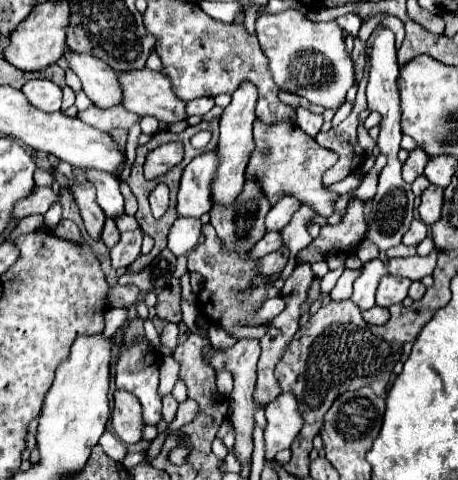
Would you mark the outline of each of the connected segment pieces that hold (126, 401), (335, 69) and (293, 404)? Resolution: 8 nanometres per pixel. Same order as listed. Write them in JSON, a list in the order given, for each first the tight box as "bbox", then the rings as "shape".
[{"bbox":[111,389,145,445],"shape":[[[121,389],[115,391],[115,409],[111,425],[115,435],[127,445],[135,445],[143,439],[145,423],[141,417],[141,403],[135,399],[135,395]]]},{"bbox":[257,9,355,107],"shape":[[[285,9],[281,13],[263,13],[257,17],[257,39],[263,53],[269,59],[269,69],[279,89],[299,93],[315,105],[339,107],[349,85],[355,83],[353,59],[345,51],[341,27],[331,23],[309,21],[297,9]]]},{"bbox":[265,393,303,463],"shape":[[[281,393],[265,407],[265,463],[269,463],[279,451],[289,449],[303,427],[303,417],[293,393]]]}]

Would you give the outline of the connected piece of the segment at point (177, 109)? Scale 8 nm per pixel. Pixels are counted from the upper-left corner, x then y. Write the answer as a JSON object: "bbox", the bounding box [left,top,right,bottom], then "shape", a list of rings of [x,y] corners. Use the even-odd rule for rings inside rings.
{"bbox":[119,69,189,123],"shape":[[[151,69],[119,73],[119,83],[123,87],[125,109],[139,117],[153,115],[163,123],[175,123],[189,117],[185,113],[187,103],[175,97],[171,81],[167,81],[163,73]]]}

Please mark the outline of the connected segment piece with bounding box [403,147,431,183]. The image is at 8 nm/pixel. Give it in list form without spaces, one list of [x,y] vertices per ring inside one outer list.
[[[419,147],[415,151],[411,151],[407,163],[403,165],[403,179],[407,183],[413,183],[417,177],[421,177],[423,175],[423,169],[425,169],[425,165],[427,165],[429,159],[431,157],[423,149],[419,149]]]

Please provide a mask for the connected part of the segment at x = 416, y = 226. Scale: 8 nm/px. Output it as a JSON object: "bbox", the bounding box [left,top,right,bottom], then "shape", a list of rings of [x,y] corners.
{"bbox":[403,219,427,247],"shape":[[[415,219],[415,221],[411,223],[411,227],[409,227],[409,231],[405,233],[403,243],[417,247],[425,237],[427,237],[427,225],[425,225],[423,221],[417,221],[417,219]]]}

